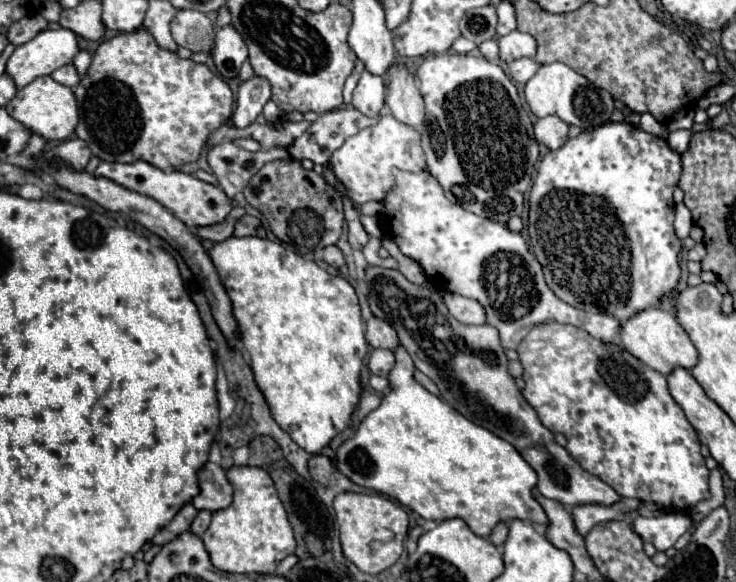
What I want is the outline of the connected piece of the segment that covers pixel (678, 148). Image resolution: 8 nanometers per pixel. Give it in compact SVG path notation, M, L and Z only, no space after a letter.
M673 130L669 132L667 136L667 142L669 146L675 150L675 152L685 152L685 148L689 146L689 140L691 140L691 130Z

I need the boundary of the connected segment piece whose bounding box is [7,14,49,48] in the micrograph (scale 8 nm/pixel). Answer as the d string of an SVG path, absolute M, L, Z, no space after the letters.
M41 14L25 16L11 24L11 28L7 30L7 38L17 48L17 44L27 44L29 40L33 40L33 36L37 36L37 32L43 32L45 28L49 28L49 22Z

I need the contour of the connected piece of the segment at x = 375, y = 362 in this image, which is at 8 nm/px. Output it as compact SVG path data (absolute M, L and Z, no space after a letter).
M377 348L369 358L369 370L371 374L377 374L377 376L389 376L389 372L393 370L393 364L395 364L395 354L391 350Z

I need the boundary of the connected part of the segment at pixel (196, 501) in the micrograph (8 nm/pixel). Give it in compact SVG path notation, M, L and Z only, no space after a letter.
M207 462L201 468L201 476L205 476L205 480L201 480L201 492L193 498L193 506L209 512L227 508L233 500L233 486L225 478L225 470L213 462Z

